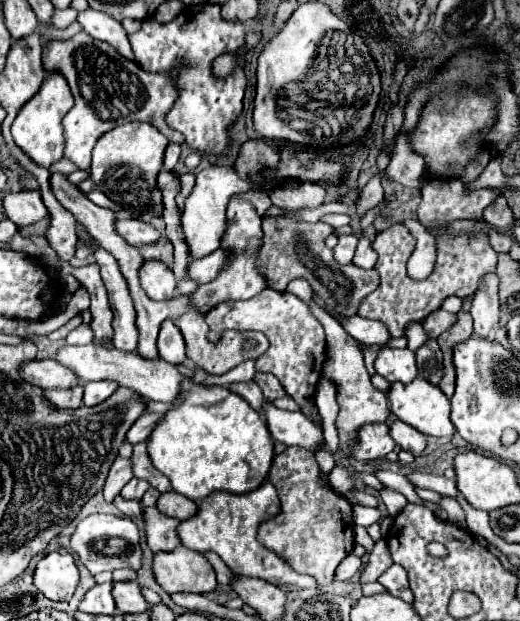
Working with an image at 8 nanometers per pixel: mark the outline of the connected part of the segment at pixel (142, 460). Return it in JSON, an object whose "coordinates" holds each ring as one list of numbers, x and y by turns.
{"coordinates":[[146,441,134,446,131,456,133,463,133,475,139,479,144,479,156,487,160,493,164,491,170,491,170,483,164,475,160,475,160,471,156,471,156,468,152,465,147,452]]}

